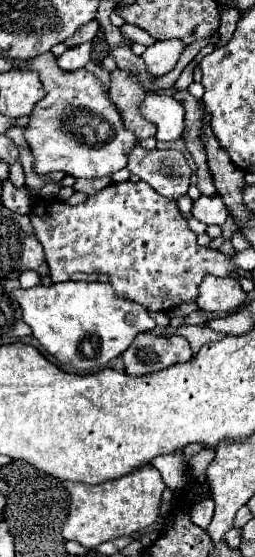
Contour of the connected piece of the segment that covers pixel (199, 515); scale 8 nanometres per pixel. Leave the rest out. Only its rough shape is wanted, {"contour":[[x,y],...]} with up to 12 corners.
{"contour":[[214,500],[192,508],[192,522],[206,528],[214,516]]}

